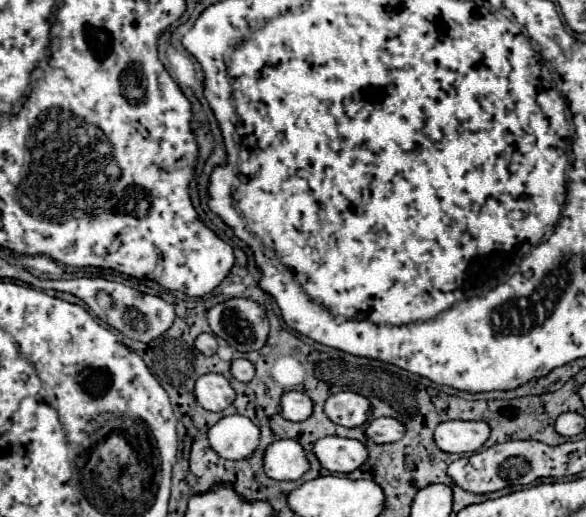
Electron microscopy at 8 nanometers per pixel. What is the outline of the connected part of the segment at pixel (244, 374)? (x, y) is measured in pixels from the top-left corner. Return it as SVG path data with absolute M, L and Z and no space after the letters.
M236 359L232 361L232 375L238 381L250 381L254 377L254 363L248 359Z

